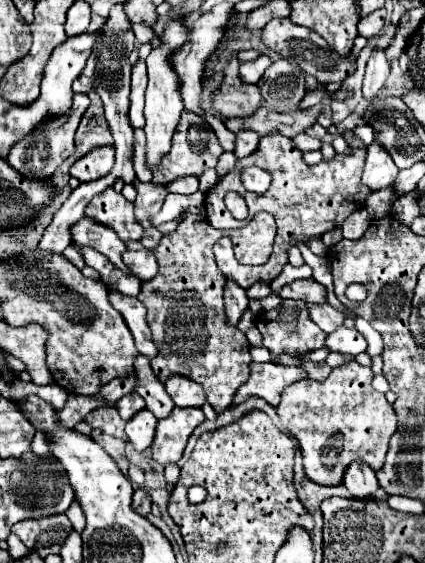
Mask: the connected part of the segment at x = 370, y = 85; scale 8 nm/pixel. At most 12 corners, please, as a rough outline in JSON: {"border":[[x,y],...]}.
{"border":[[384,49],[368,59],[362,93],[368,101],[376,97],[390,73]]}

